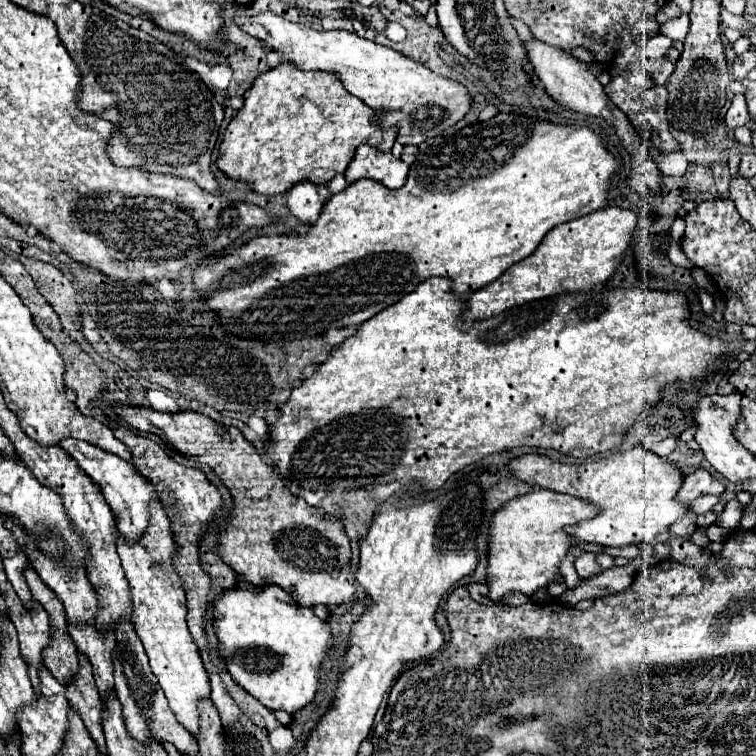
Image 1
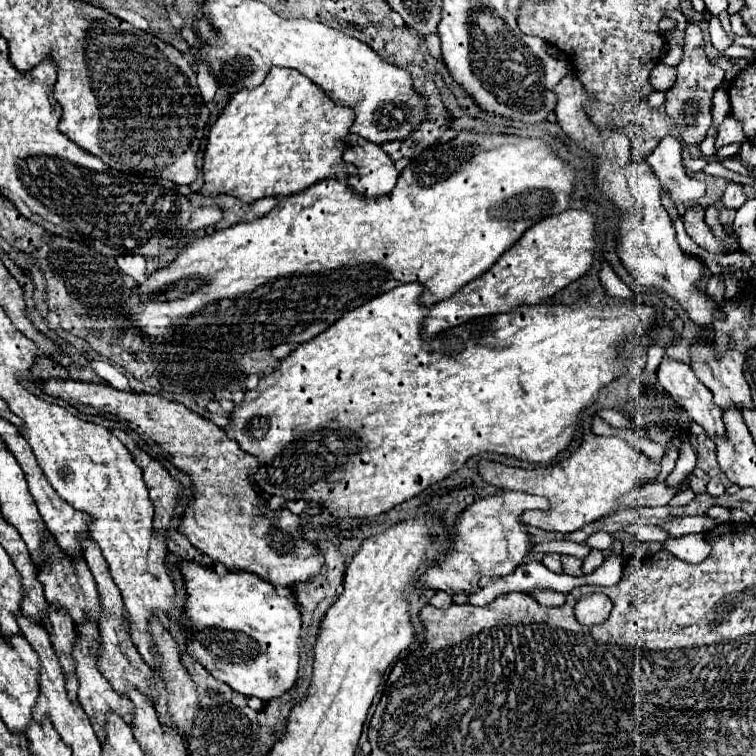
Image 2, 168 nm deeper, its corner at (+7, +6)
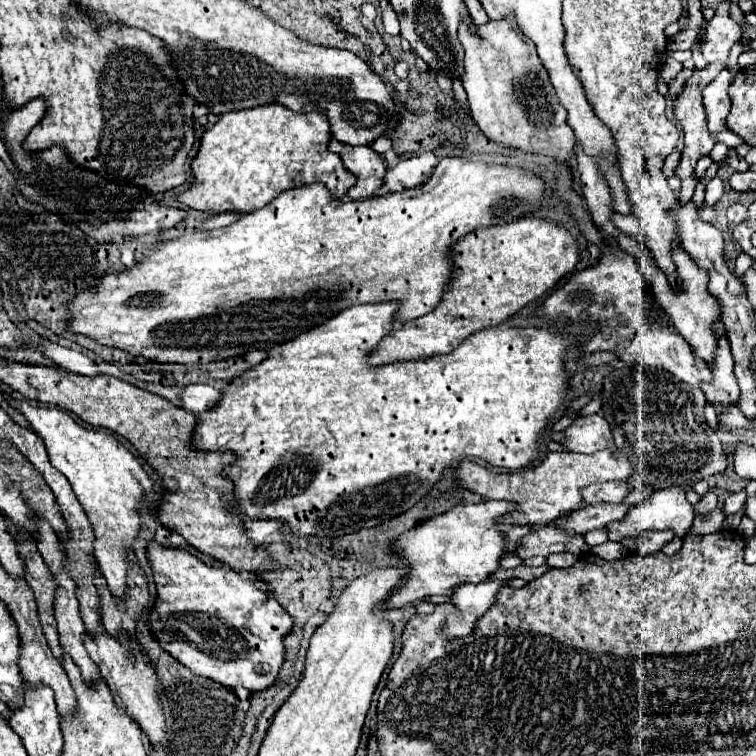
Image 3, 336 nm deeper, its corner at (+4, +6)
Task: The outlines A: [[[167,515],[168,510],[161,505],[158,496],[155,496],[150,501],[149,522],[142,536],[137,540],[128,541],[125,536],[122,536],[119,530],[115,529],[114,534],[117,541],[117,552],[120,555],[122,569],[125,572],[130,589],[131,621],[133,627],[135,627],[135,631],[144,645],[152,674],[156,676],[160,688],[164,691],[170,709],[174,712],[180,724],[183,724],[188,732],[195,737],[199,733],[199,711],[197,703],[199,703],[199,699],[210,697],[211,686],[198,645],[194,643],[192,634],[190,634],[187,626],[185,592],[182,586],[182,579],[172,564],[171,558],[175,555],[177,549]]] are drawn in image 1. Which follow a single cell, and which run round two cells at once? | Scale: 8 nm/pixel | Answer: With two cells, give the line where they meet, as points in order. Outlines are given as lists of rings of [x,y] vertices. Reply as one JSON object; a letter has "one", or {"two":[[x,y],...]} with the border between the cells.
{"A":"one"}

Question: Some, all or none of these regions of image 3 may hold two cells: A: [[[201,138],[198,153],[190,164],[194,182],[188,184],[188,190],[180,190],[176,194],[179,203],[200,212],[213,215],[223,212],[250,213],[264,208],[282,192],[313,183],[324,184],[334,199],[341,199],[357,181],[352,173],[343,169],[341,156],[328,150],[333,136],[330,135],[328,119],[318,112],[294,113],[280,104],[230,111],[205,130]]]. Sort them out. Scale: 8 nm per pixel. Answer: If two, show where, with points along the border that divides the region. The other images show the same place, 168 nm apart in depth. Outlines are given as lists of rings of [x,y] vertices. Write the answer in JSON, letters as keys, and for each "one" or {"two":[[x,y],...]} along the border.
{"A":"one"}

